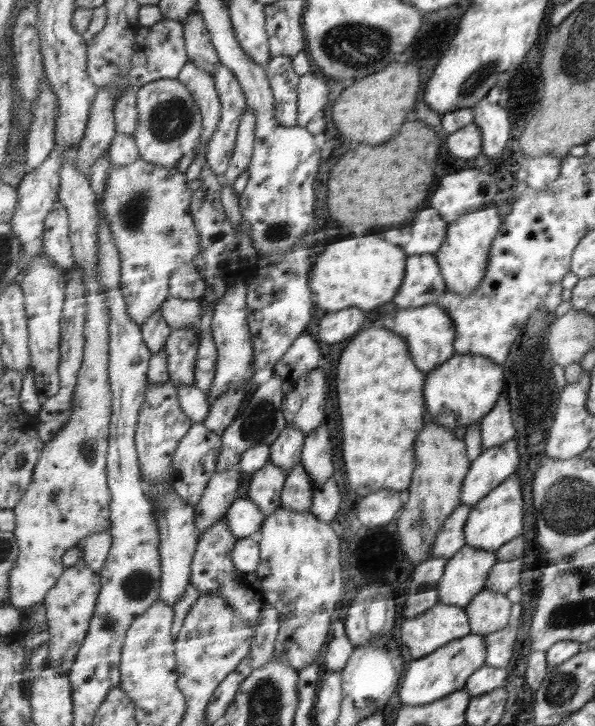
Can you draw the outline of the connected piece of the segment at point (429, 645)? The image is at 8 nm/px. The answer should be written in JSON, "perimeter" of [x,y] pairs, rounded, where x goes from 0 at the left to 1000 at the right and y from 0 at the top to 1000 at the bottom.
{"perimeter":[[[739,829],[713,846],[699,851],[682,853],[674,864],[676,883],[686,891],[692,909],[718,905],[719,901],[729,899],[733,894],[739,894],[766,880],[783,877],[790,872],[790,851],[787,851],[782,837]]]}

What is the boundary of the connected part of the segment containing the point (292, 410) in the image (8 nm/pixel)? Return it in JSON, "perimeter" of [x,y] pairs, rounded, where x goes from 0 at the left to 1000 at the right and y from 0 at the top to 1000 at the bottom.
{"perimeter":[[[531,506],[481,536],[476,570],[484,587],[504,590],[516,602],[546,579],[550,554],[548,512]]]}

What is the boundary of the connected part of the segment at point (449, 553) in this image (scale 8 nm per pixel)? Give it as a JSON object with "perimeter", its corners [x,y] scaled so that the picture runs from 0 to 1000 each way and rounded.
{"perimeter":[[[773,697],[746,719],[733,741],[731,751],[726,752],[726,769],[746,769],[750,771],[761,769],[785,749],[785,741],[780,740],[787,711],[792,708],[795,697]]]}

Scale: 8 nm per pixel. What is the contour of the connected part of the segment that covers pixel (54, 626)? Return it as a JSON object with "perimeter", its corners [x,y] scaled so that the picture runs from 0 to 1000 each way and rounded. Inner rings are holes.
{"perimeter":[[[165,733],[165,736],[155,736],[155,740],[145,741],[139,747],[139,769],[126,780],[109,785],[97,804],[87,810],[74,829],[71,829],[81,840],[84,854],[84,891],[87,891],[87,895],[82,909],[87,921],[116,924],[121,916],[126,915],[133,895],[139,893],[139,884],[146,879],[151,851],[158,846],[161,825],[171,807],[168,788],[178,778],[188,745],[183,733]]]}

